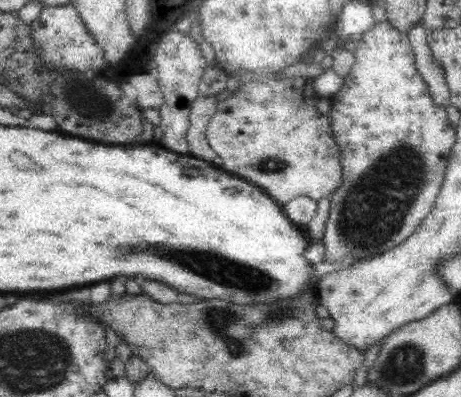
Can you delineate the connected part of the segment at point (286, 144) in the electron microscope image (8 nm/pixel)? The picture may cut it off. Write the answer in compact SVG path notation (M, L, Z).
M247 72L240 77L243 85L236 88L231 98L218 101L205 134L209 147L222 160L221 168L255 184L281 208L298 196L314 201L329 197L341 182L341 151L333 139L328 116L321 118L315 111L315 99L319 96L313 88L314 79L285 78L283 82L277 82L274 75Z

